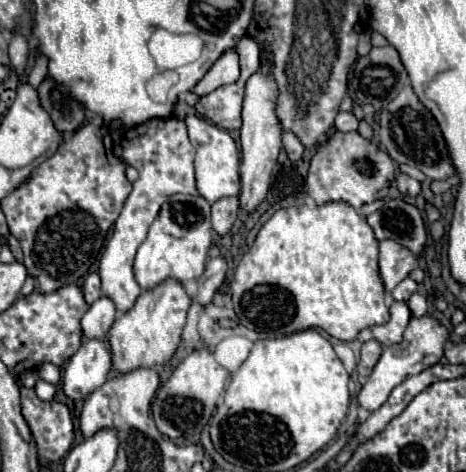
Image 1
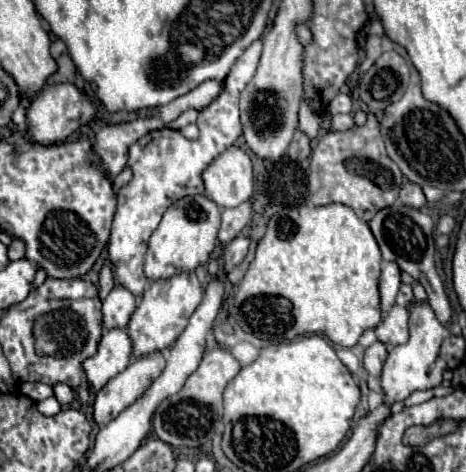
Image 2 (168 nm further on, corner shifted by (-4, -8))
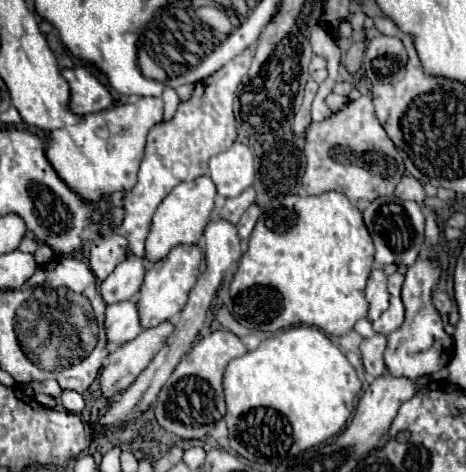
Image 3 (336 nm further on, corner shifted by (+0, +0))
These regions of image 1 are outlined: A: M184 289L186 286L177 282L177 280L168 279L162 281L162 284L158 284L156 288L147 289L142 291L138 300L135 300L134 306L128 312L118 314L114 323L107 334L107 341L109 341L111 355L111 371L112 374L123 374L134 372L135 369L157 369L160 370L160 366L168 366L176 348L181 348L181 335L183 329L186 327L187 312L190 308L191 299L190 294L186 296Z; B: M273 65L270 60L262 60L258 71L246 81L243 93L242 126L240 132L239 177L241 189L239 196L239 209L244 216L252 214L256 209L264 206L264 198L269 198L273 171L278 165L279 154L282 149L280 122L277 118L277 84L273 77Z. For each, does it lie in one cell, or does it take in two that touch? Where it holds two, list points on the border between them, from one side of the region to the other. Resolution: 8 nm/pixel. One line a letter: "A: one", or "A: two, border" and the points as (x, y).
A: one
B: one

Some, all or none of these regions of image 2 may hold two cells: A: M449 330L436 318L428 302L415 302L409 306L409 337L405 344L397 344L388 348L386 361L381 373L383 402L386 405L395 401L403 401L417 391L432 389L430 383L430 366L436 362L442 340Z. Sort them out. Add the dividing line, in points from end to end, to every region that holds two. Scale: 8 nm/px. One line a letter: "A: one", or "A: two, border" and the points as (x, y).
A: one

